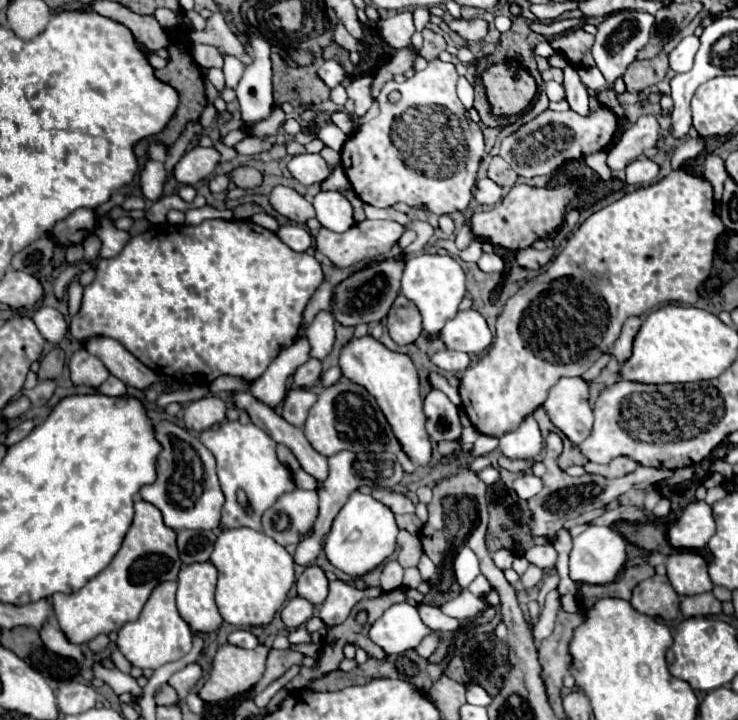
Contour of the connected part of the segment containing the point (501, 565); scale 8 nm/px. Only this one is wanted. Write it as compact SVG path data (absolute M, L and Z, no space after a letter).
M500 549L500 551L496 551L492 557L494 557L494 563L496 563L496 567L498 567L498 569L506 571L506 569L510 569L510 567L512 567L514 553L512 553L512 551L508 551L508 549Z

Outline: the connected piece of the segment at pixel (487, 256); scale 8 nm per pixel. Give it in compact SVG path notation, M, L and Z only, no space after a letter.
M484 253L478 261L478 267L484 273L504 273L504 261L496 253Z

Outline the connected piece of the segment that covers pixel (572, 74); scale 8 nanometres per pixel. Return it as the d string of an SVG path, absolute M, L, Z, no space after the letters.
M566 65L564 69L564 89L566 89L566 101L570 105L572 111L576 111L578 115L590 115L590 93L588 87L584 85L584 81L580 79L578 71L570 65Z

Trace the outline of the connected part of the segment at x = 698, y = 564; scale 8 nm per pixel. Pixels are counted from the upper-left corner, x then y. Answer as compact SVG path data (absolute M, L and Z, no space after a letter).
M678 551L666 557L666 575L678 595L698 595L712 591L706 561L692 551Z

